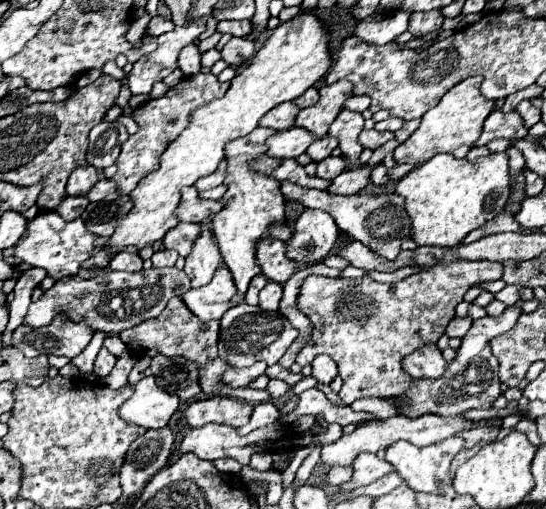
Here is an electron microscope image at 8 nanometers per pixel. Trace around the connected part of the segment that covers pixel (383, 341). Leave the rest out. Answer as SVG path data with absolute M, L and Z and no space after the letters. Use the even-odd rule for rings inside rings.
M458 259L418 271L390 285L370 277L360 277L360 283L350 285L340 277L310 275L302 283L298 309L314 323L314 331L298 353L296 363L310 365L316 355L330 355L344 381L338 393L344 405L352 405L360 397L398 397L414 383L402 369L402 359L418 347L436 345L446 325L454 319L454 309L464 299L464 293L478 283L502 279L502 271L504 265L496 261ZM352 293L356 297L350 301L348 295ZM344 307L348 307L348 311L344 311ZM350 311L352 317L346 319Z

